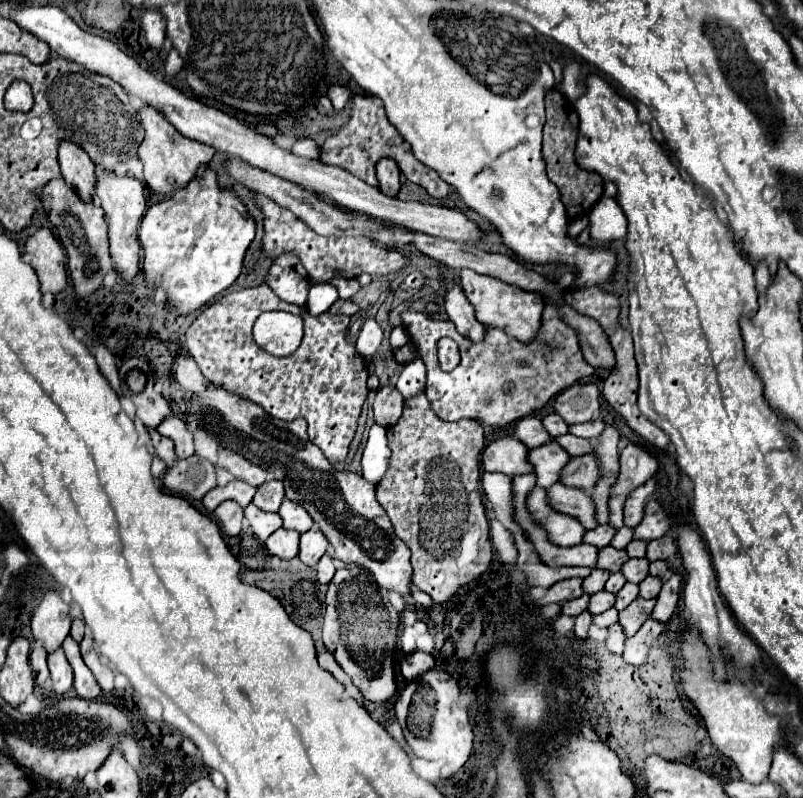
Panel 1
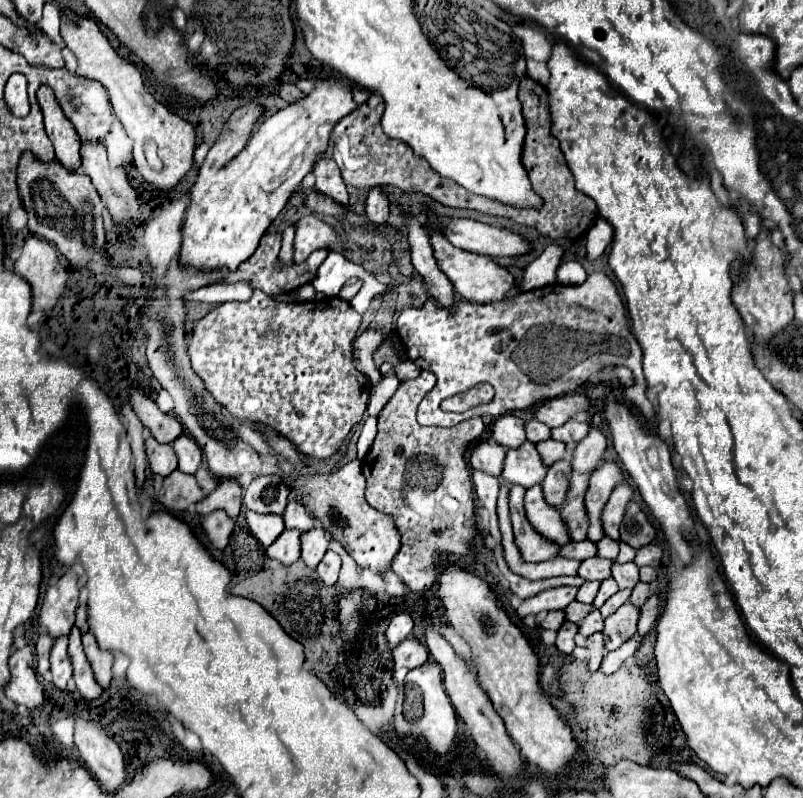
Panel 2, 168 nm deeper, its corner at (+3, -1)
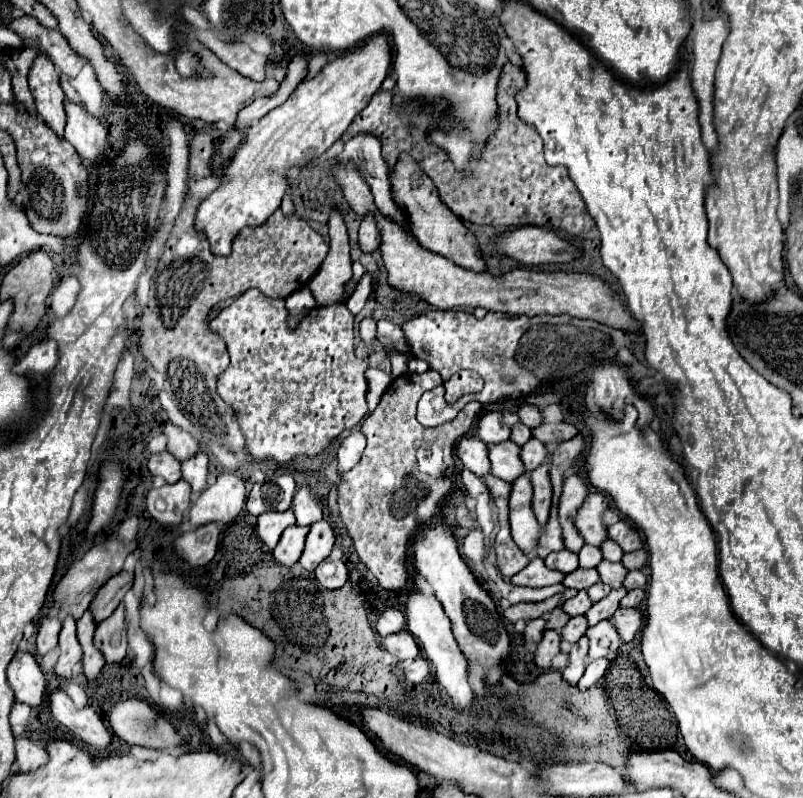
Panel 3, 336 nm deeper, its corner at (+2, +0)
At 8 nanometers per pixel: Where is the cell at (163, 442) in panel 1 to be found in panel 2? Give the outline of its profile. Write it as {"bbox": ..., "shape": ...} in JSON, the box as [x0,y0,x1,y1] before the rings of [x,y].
{"bbox":[146,436,178,476],"shape":[[[152,436],[146,440],[146,454],[150,462],[150,470],[160,476],[170,476],[178,468],[178,458],[170,444],[160,444]]]}

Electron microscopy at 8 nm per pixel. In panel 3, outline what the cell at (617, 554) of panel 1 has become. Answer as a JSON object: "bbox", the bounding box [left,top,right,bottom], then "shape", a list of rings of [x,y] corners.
{"bbox":[563,569,599,589],"shape":[[[577,569],[569,575],[565,575],[563,579],[563,585],[565,587],[573,587],[573,589],[587,589],[591,585],[595,585],[599,581],[599,575],[597,575],[597,569]]]}

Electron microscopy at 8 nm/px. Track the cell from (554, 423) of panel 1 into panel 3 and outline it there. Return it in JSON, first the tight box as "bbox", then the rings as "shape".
{"bbox":[511,423,533,445],"shape":[[[517,423],[513,425],[513,433],[511,433],[511,441],[519,443],[519,445],[525,445],[529,439],[533,439],[533,429],[531,427],[525,427],[523,423]]]}

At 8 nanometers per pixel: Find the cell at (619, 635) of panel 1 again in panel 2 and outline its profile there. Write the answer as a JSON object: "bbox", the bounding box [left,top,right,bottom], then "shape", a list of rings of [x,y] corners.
{"bbox":[586,634,606,670],"shape":[[[592,634],[586,638],[586,648],[588,648],[588,658],[586,658],[586,664],[588,664],[588,670],[598,670],[600,666],[600,660],[602,656],[606,654],[604,652],[604,642],[602,642],[602,634]]]}

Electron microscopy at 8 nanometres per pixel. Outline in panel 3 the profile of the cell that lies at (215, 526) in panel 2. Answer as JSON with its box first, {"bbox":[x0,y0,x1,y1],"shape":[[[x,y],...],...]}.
{"bbox":[175,523,221,567],"shape":[[[205,523],[197,529],[185,531],[181,537],[175,539],[175,551],[193,567],[207,565],[219,547],[221,525],[219,523]]]}

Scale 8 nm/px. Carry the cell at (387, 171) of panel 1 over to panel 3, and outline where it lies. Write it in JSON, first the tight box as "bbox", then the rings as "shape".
{"bbox":[359,213,381,251],"shape":[[[373,213],[365,215],[361,219],[361,229],[359,229],[359,243],[361,243],[361,249],[363,251],[375,251],[379,247],[379,241],[381,239],[381,231],[377,227],[377,219]]]}

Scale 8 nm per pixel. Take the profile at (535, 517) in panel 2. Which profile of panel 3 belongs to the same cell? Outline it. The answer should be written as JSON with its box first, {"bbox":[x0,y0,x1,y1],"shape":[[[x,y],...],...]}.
{"bbox":[509,475,541,555],"shape":[[[521,475],[511,489],[509,497],[509,523],[515,543],[521,547],[523,553],[531,555],[537,549],[537,539],[541,535],[541,525],[533,515],[533,485],[529,483],[527,475]]]}

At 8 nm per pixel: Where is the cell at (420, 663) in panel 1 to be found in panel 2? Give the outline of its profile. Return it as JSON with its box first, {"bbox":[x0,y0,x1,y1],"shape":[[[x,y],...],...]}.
{"bbox":[392,638,428,668],"shape":[[[406,638],[402,640],[394,650],[392,650],[392,656],[394,656],[394,666],[396,668],[418,668],[422,664],[428,662],[428,650],[424,648],[422,642],[416,642],[412,638]]]}

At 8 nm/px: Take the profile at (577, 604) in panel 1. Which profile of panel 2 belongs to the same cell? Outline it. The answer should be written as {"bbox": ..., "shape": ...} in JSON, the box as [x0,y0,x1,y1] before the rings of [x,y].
{"bbox":[540,610,564,630],"shape":[[[554,610],[554,612],[548,612],[546,616],[542,616],[540,628],[544,628],[544,630],[558,630],[562,622],[564,622],[564,612],[562,610]]]}

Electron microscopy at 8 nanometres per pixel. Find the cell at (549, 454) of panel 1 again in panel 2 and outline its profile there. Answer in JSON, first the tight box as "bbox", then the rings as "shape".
{"bbox":[500,442,546,488],"shape":[[[524,442],[518,448],[506,450],[500,480],[530,488],[532,484],[540,484],[540,480],[544,480],[544,472],[546,468],[536,452],[536,446],[532,442]]]}

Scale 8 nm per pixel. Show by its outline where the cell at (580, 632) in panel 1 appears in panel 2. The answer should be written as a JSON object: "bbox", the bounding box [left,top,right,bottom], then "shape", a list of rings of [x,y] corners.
{"bbox":[556,622,578,654],"shape":[[[564,622],[558,630],[558,636],[556,636],[556,648],[564,654],[570,654],[574,650],[574,634],[578,632],[578,626],[576,624],[568,624]]]}

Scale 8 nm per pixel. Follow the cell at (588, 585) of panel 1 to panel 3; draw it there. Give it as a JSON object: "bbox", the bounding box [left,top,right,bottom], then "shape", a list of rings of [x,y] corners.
{"bbox":[563,589,593,617],"shape":[[[581,589],[581,591],[579,591],[579,593],[575,595],[575,597],[567,599],[567,603],[563,605],[563,611],[575,617],[575,615],[581,615],[581,613],[587,613],[591,605],[593,605],[593,603],[591,603],[591,599],[587,597],[587,591],[585,591],[585,589]]]}

